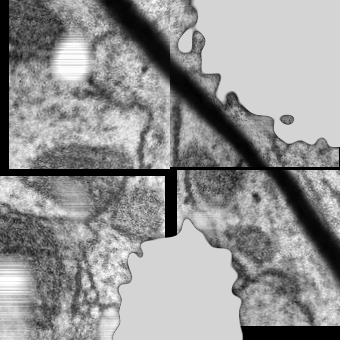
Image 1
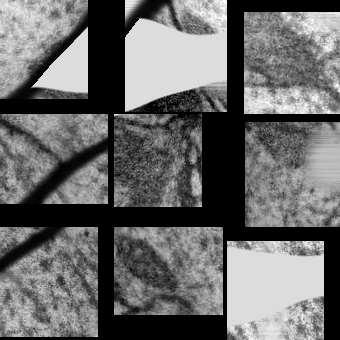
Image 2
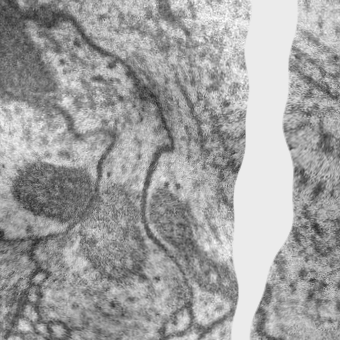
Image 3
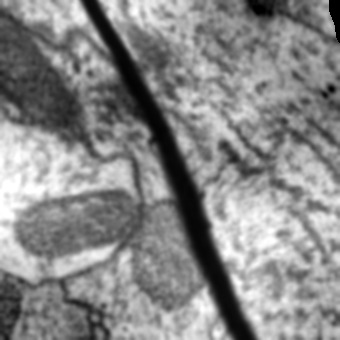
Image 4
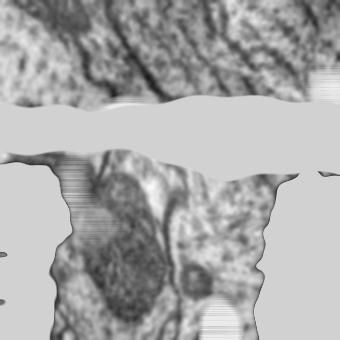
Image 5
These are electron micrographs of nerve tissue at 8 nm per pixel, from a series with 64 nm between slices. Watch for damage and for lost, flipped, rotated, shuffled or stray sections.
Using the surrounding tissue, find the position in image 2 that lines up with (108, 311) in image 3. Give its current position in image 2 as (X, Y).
(291, 209)

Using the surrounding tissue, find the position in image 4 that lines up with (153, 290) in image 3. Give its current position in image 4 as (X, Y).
(201, 305)

